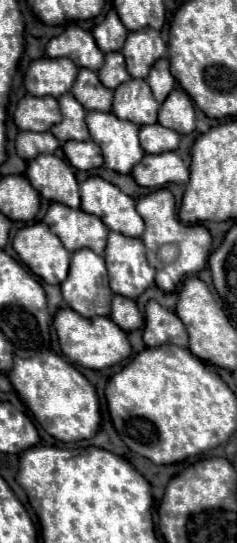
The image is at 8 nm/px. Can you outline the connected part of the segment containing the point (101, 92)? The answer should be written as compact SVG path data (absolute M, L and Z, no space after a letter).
M87 68L79 70L77 80L71 88L71 94L87 110L99 110L99 112L109 112L111 110L113 92L99 82L99 78L93 70L87 70Z

